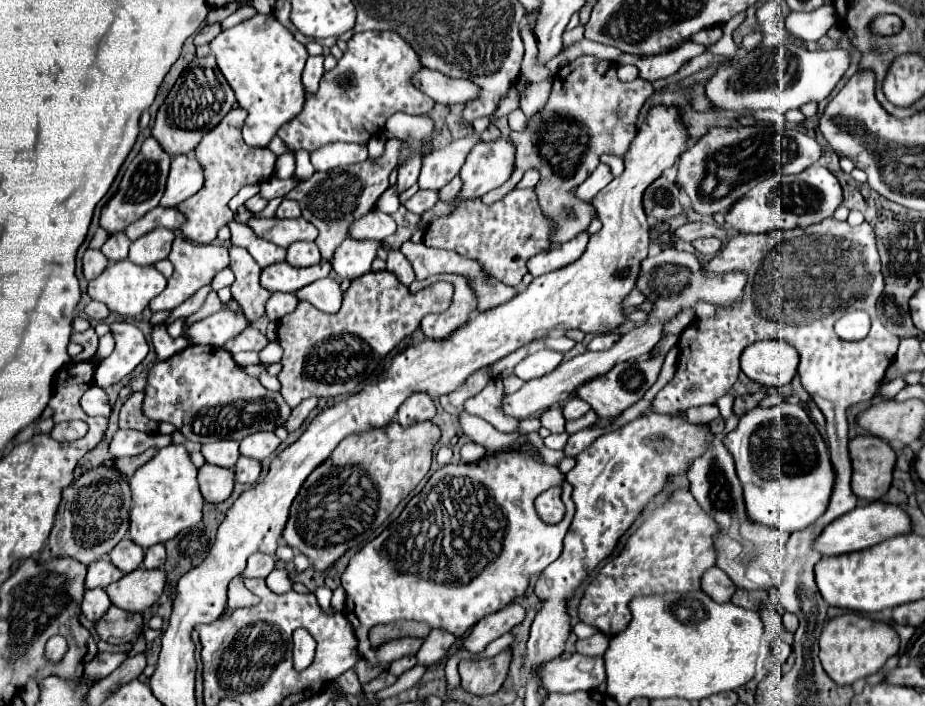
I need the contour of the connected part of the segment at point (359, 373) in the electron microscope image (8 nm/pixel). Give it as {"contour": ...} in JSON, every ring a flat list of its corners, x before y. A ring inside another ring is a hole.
{"contour":[[371,271,351,281,351,287,343,293,343,305,335,315,317,311,311,303,301,301,295,313,283,317,277,325,277,341,283,347,283,369,277,375,283,399,289,407,295,407,307,397,321,399,351,393,377,371,391,349,419,327,425,315,443,313,451,297,453,289,447,281,437,281,411,295,393,273]]}

